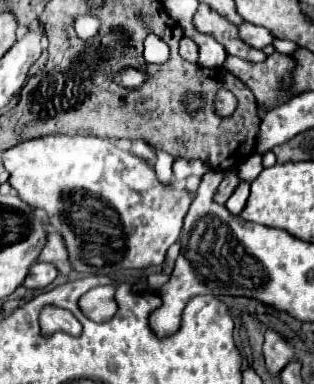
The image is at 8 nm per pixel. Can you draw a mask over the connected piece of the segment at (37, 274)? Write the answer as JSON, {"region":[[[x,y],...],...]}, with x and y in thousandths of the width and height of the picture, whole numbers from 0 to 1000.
{"region":[[[108,685],[108,695],[96,701],[96,711],[89,711],[83,732],[76,732],[76,747],[140,753],[178,727],[178,716],[185,716],[185,706],[159,685]]]}

